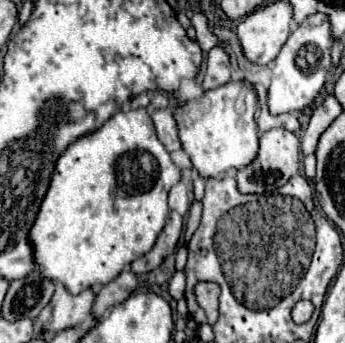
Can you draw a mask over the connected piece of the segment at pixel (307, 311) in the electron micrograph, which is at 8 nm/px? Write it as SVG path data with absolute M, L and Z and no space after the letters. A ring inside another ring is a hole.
M303 300L303 302L297 302L293 306L293 314L291 316L293 316L295 322L307 322L311 314L313 314L313 304L307 302L307 300Z

